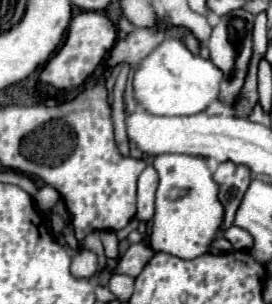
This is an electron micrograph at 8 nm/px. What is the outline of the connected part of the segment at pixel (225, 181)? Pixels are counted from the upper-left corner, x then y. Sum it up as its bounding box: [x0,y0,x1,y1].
[214,160,250,230]

